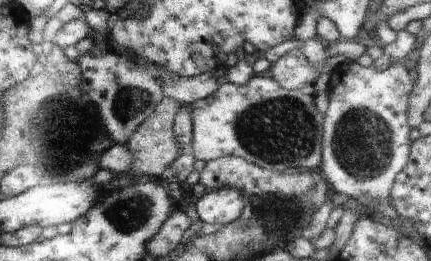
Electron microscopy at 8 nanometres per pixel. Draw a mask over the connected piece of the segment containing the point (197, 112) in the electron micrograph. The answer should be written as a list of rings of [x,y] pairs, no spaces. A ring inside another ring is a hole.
[[[254,75],[246,85],[222,84],[214,94],[190,106],[193,132],[189,151],[197,160],[209,162],[232,155],[278,173],[288,168],[308,168],[310,172],[316,172],[322,164],[323,115],[316,107],[314,95],[304,94],[301,90],[287,90],[268,76]]]

